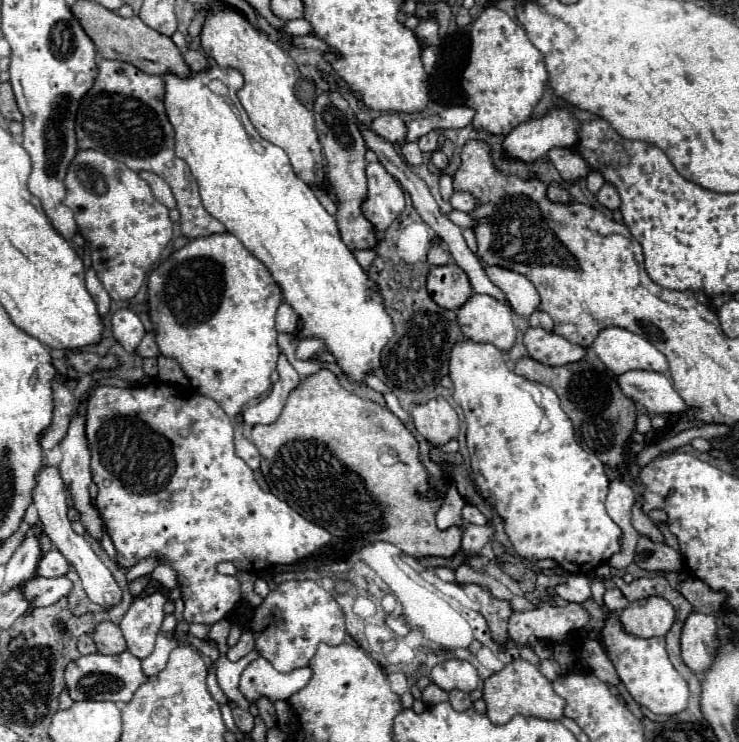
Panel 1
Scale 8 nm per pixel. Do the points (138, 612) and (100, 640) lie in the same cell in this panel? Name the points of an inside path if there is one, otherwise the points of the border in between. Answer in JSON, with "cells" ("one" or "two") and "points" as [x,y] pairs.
{"cells":"two","points":[[120,624],[120,628],[122,629],[127,644],[127,650]]}

